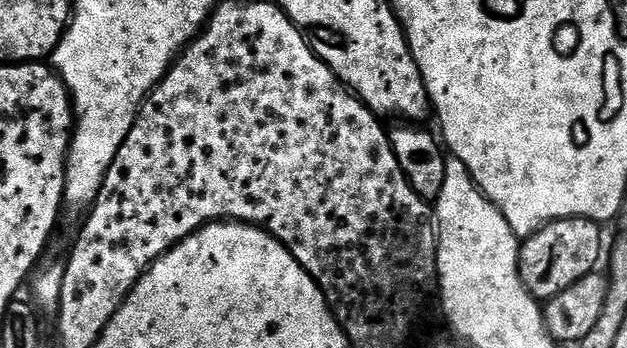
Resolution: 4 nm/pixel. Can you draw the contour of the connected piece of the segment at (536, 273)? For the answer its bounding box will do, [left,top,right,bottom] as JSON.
[520,219,601,301]

